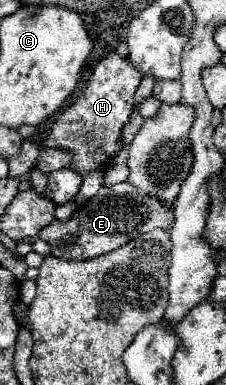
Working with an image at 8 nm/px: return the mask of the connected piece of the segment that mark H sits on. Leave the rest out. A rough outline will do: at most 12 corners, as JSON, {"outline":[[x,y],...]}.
{"outline":[[110,52],[40,146],[82,176],[120,150],[142,74]]}

